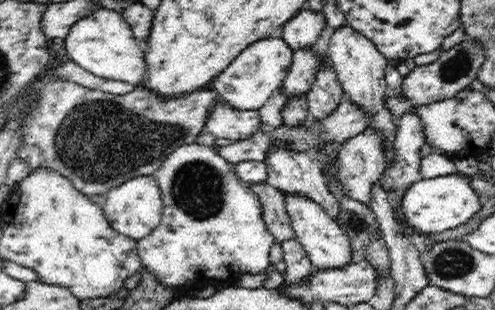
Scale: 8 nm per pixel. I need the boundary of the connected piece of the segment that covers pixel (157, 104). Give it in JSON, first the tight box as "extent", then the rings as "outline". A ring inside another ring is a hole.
{"extent":[17,80,220,195],"outline":[[[67,80],[49,82],[40,90],[38,103],[23,125],[24,143],[18,148],[17,158],[26,162],[31,170],[50,168],[58,172],[83,194],[102,195],[136,176],[153,175],[175,148],[195,143],[197,136],[205,132],[203,124],[211,108],[220,99],[219,93],[209,88],[172,98],[138,88],[124,95],[115,95]]]}

